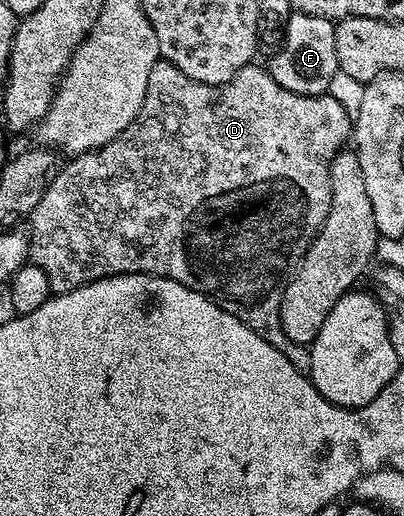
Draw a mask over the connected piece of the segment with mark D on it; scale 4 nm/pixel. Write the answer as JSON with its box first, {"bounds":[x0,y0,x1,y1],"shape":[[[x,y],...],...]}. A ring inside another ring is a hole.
{"bounds":[29,59,353,374],"shape":[[[160,59],[153,67],[153,71],[149,71],[149,83],[145,91],[145,103],[141,103],[141,111],[133,119],[133,123],[129,123],[129,127],[125,127],[125,131],[121,131],[121,135],[117,135],[117,139],[113,139],[109,143],[105,143],[100,149],[94,149],[91,153],[82,153],[80,157],[72,157],[66,163],[67,166],[63,170],[60,168],[58,172],[52,176],[47,183],[47,189],[41,195],[41,199],[37,203],[37,207],[30,213],[29,222],[31,221],[31,229],[29,228],[29,261],[30,264],[36,265],[45,273],[49,279],[49,287],[52,294],[68,293],[82,285],[88,285],[90,281],[96,281],[102,277],[112,277],[118,273],[148,273],[149,275],[157,275],[158,277],[168,277],[177,283],[181,283],[185,287],[189,287],[193,291],[203,293],[213,303],[217,303],[217,307],[221,307],[225,311],[229,311],[229,315],[233,315],[237,319],[241,319],[241,323],[245,323],[245,327],[249,327],[253,331],[257,331],[257,335],[261,335],[261,339],[265,339],[265,343],[269,343],[273,347],[277,347],[277,351],[281,351],[281,355],[285,355],[285,359],[289,359],[289,363],[293,363],[293,367],[297,367],[297,371],[310,374],[311,372],[311,350],[308,346],[301,343],[293,343],[293,339],[289,339],[289,335],[285,335],[285,331],[281,327],[281,299],[283,292],[287,286],[287,282],[293,272],[303,259],[303,254],[310,247],[313,238],[319,234],[319,228],[325,223],[325,215],[329,211],[329,203],[331,202],[331,160],[341,152],[343,145],[348,144],[349,138],[353,133],[353,117],[347,112],[345,107],[337,101],[337,99],[322,93],[314,97],[313,95],[297,95],[293,91],[285,91],[285,87],[281,87],[281,83],[277,83],[277,79],[273,79],[270,68],[259,66],[259,63],[252,63],[241,67],[241,71],[237,71],[237,75],[233,75],[233,79],[229,79],[220,85],[206,85],[197,79],[189,79],[189,75],[185,75],[185,71],[177,71],[177,67],[173,67],[173,63]]]}

